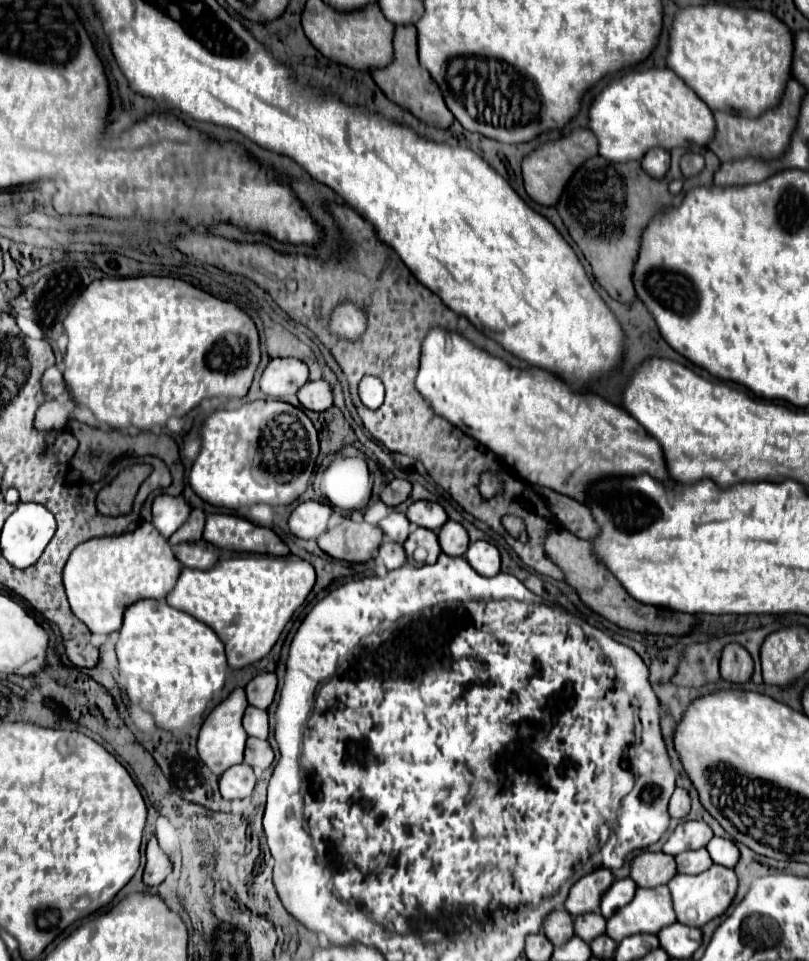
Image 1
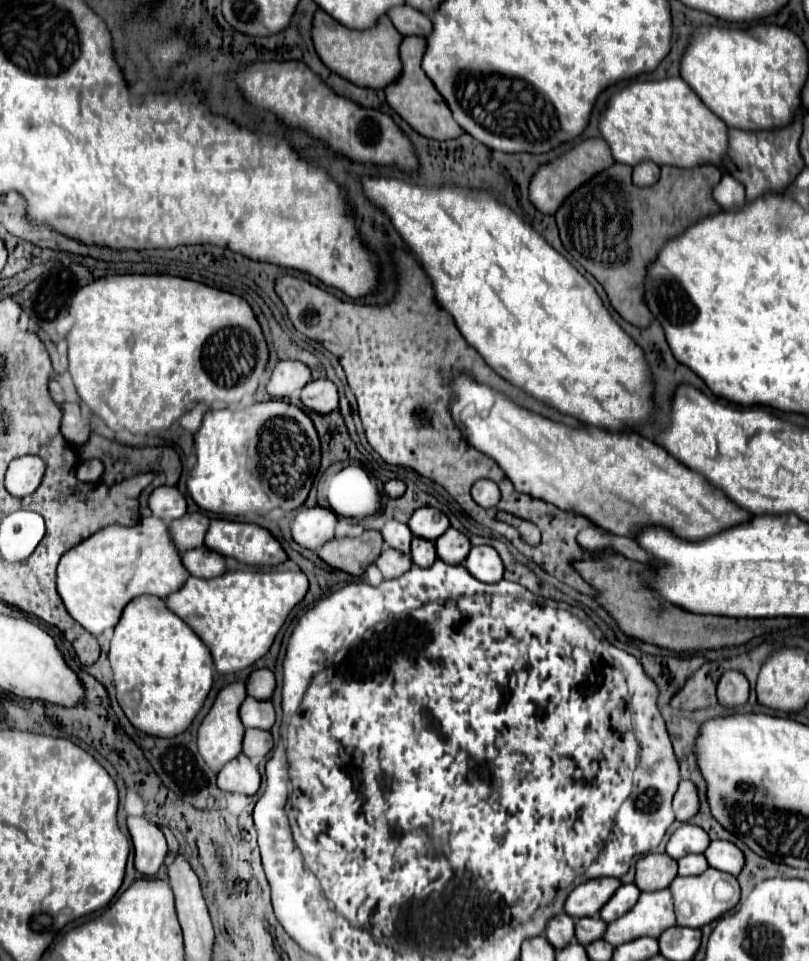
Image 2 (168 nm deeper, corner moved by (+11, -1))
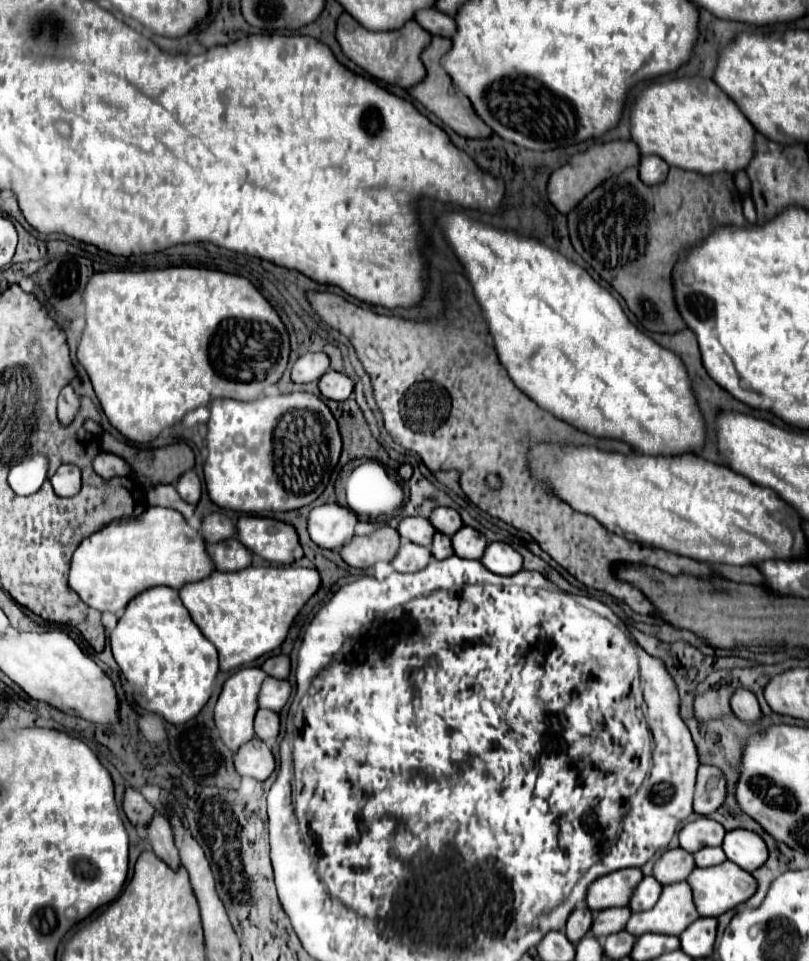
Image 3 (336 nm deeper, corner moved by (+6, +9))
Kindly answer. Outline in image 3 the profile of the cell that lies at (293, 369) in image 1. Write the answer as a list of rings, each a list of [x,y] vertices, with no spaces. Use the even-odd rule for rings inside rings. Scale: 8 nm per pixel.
[[[304,353],[292,367],[292,381],[294,383],[310,383],[318,381],[330,367],[330,359],[326,353]]]

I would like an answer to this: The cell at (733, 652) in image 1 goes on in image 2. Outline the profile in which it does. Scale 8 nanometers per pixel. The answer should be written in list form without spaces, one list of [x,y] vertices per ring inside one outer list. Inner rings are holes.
[[[727,671],[719,685],[717,685],[717,697],[723,707],[741,707],[749,699],[749,683],[747,679],[737,671]]]

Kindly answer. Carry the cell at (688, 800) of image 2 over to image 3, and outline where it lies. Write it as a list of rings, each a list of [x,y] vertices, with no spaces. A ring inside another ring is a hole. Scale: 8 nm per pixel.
[[[700,765],[694,787],[694,813],[708,815],[716,811],[726,797],[726,779],[718,767]]]

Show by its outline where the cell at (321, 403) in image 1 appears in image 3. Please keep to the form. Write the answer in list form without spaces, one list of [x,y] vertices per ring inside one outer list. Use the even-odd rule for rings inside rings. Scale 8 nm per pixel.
[[[326,371],[320,381],[318,381],[318,387],[320,387],[320,393],[326,397],[326,399],[332,399],[332,401],[344,401],[350,397],[352,389],[354,389],[354,383],[350,377],[346,377],[344,373],[338,373],[338,371]]]

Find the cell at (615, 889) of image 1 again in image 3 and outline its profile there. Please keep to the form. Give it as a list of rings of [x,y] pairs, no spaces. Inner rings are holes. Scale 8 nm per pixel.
[[[644,877],[638,883],[638,887],[632,891],[632,897],[628,903],[630,911],[646,911],[654,907],[654,903],[660,897],[660,891],[662,891],[662,885],[654,877]]]

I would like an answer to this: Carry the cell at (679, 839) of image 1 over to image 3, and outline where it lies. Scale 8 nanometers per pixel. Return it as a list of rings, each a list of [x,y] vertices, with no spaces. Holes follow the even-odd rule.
[[[698,817],[696,821],[690,821],[688,825],[680,829],[678,839],[680,839],[682,849],[686,849],[688,853],[694,853],[708,845],[720,845],[724,839],[724,833],[726,829],[714,819]]]

